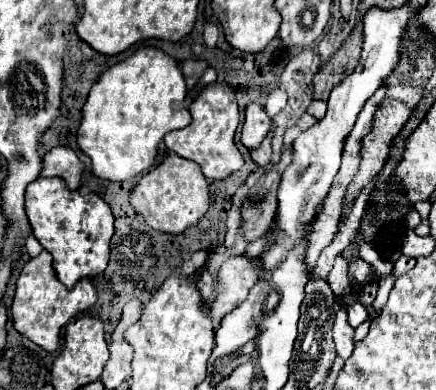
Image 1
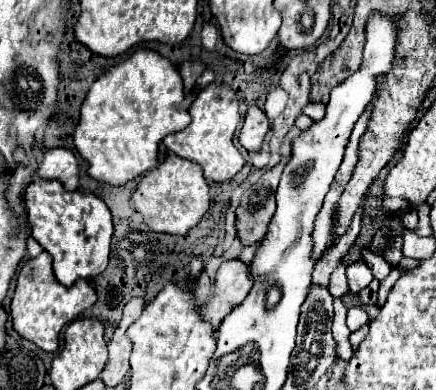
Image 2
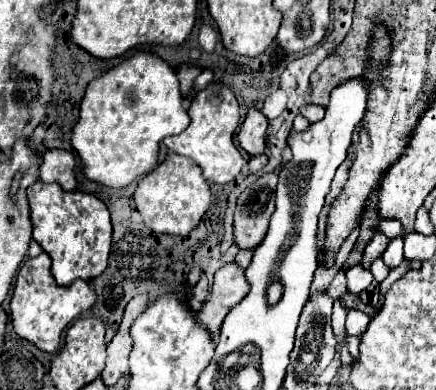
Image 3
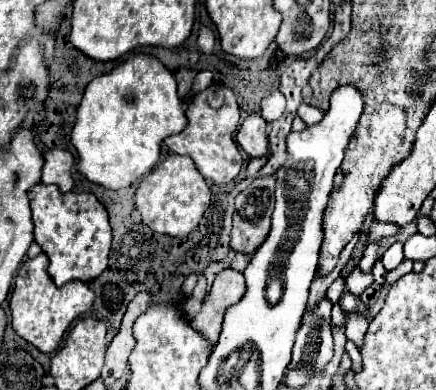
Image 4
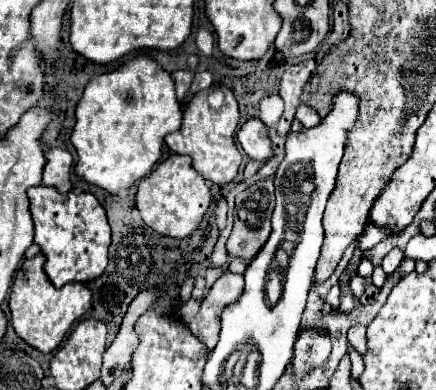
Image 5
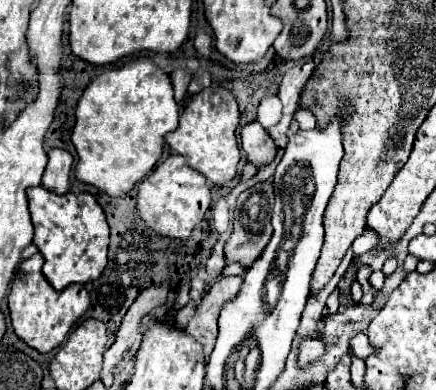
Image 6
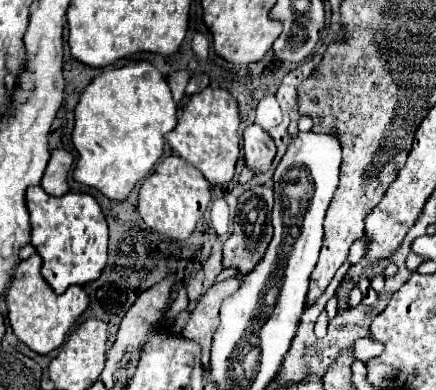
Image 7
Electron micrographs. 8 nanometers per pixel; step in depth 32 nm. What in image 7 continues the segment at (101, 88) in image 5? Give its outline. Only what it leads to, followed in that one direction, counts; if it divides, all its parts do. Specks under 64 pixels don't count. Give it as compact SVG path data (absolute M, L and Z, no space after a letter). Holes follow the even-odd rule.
M140 60L140 62L128 62L126 66L122 66L122 68L108 68L108 70L104 70L102 74L98 74L88 86L86 86L86 90L82 92L82 96L80 96L80 100L78 100L78 104L76 104L76 110L74 110L74 118L76 118L76 122L74 122L74 132L72 132L72 142L74 142L74 148L78 150L78 162L76 162L76 168L74 168L74 172L72 172L72 178L76 180L76 182L80 182L80 184L86 184L86 186L92 186L92 188L96 188L96 190L100 190L106 198L110 198L110 200L126 200L128 196L130 196L130 192L132 192L132 188L140 182L140 180L144 180L148 174L150 174L150 170L152 170L152 166L158 162L158 158L162 156L162 152L164 152L164 136L176 126L176 104L174 104L174 100L172 100L172 92L170 92L170 88L168 88L168 82L166 82L166 78L150 64L150 62L144 62L144 60Z

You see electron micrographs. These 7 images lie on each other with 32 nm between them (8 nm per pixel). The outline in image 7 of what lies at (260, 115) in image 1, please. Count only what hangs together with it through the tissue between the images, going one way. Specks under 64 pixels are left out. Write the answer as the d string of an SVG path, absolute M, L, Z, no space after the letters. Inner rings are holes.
M256 124L244 130L244 162L254 174L268 172L276 154L274 140Z

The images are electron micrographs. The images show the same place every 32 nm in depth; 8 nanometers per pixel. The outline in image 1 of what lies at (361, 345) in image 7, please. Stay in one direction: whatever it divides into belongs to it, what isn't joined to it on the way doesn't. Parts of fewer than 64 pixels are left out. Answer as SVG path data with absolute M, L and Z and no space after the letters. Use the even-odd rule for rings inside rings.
M356 302L356 304L352 304L348 308L348 324L352 328L358 328L366 318L368 318L368 312L366 312L366 308L360 302Z

